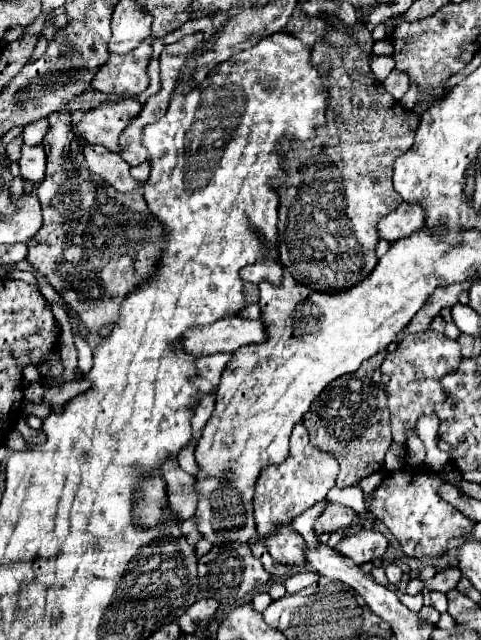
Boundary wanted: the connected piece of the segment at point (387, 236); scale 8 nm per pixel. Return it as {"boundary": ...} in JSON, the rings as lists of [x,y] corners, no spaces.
{"boundary":[[[403,202],[397,210],[387,214],[377,224],[377,232],[379,232],[379,238],[383,238],[389,244],[393,244],[395,240],[409,238],[411,234],[419,232],[423,228],[423,224],[425,224],[423,208],[419,204]]]}

